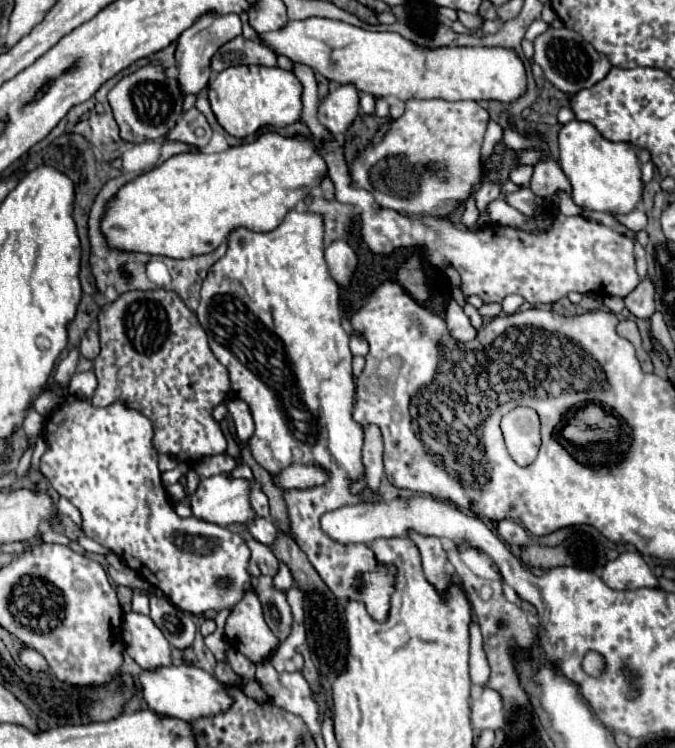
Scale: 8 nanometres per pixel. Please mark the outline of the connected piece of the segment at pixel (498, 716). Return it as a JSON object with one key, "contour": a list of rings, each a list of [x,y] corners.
{"contour":[[[490,688],[480,690],[478,694],[472,696],[470,700],[470,724],[474,728],[474,732],[482,732],[482,730],[502,730],[506,724],[506,716],[504,716],[504,706],[500,696],[496,696],[496,692],[492,692]]]}

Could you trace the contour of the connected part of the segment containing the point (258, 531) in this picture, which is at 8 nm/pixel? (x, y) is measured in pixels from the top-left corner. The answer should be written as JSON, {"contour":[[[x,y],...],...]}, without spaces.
{"contour":[[[256,518],[256,520],[250,520],[248,522],[248,530],[250,534],[260,542],[260,544],[266,544],[266,546],[272,546],[276,536],[278,536],[278,530],[276,526],[266,520],[266,518]]]}

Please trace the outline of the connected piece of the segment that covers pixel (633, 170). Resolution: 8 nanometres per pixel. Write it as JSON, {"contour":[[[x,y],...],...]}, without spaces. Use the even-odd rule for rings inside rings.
{"contour":[[[572,120],[560,130],[560,168],[568,176],[572,186],[572,200],[582,210],[606,212],[606,214],[630,214],[638,202],[642,202],[642,178],[636,152],[626,142],[604,140],[592,124]]]}

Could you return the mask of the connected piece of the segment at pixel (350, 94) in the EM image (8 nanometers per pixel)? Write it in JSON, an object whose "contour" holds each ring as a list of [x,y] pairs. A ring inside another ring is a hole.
{"contour":[[[350,84],[338,86],[330,90],[328,98],[318,106],[318,120],[326,126],[334,136],[344,134],[354,118],[358,116],[358,92]]]}

